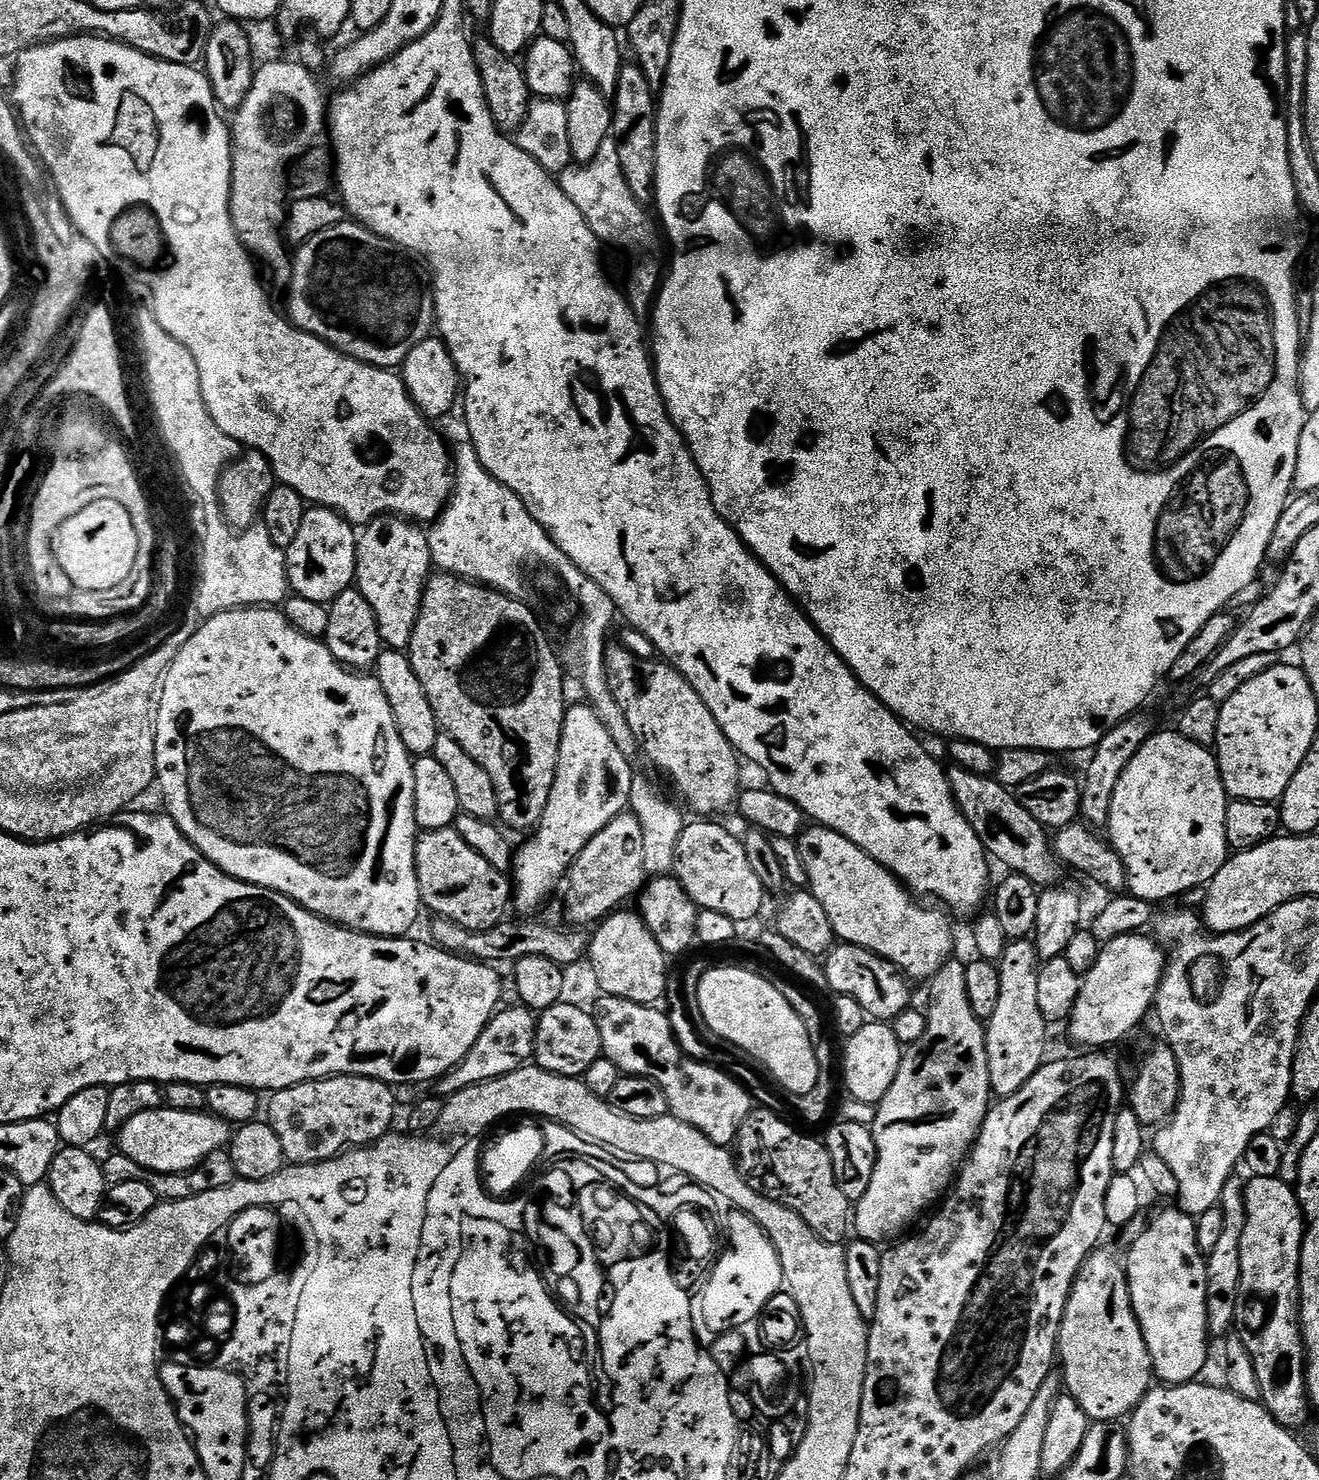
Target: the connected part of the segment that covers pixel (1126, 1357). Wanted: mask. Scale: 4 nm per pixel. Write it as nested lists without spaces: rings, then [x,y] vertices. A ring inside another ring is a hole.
[[[1093,1252],[1072,1283],[1060,1323],[1058,1364],[1064,1367],[1062,1384],[1067,1395],[1076,1399],[1092,1422],[1123,1421],[1153,1387],[1152,1359],[1132,1309],[1126,1268],[1108,1252]]]

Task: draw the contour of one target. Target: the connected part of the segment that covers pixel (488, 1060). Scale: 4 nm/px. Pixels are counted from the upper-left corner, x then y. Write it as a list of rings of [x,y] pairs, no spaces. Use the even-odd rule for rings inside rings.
[[[501,1007],[497,1011],[491,1022],[482,1030],[478,1042],[474,1042],[474,1046],[470,1046],[470,1054],[466,1054],[466,1058],[462,1058],[458,1067],[452,1068],[445,1076],[435,1081],[435,1095],[447,1098],[470,1086],[497,1080],[514,1070],[525,1067],[533,1059],[537,1017],[530,1008],[515,1007]]]

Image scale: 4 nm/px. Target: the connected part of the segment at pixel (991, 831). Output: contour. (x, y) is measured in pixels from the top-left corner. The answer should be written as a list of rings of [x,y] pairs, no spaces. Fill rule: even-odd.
[[[955,766],[949,767],[946,773],[952,796],[993,861],[998,860],[1008,867],[1006,869],[1024,875],[1040,888],[1059,881],[1056,879],[1062,868],[1050,847],[1048,830],[1018,802],[1011,789],[1004,788],[993,777],[976,775]]]

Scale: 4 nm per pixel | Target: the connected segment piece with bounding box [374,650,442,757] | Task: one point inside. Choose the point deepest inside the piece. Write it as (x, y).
(413, 715)

